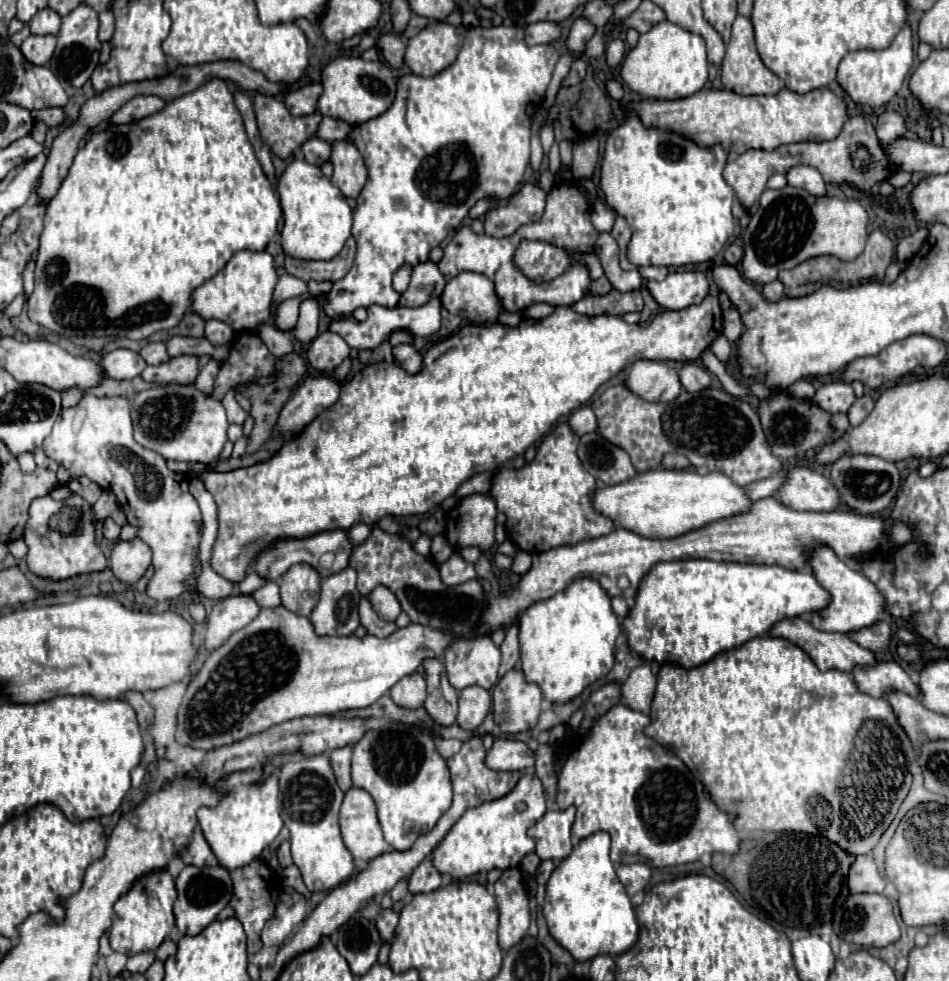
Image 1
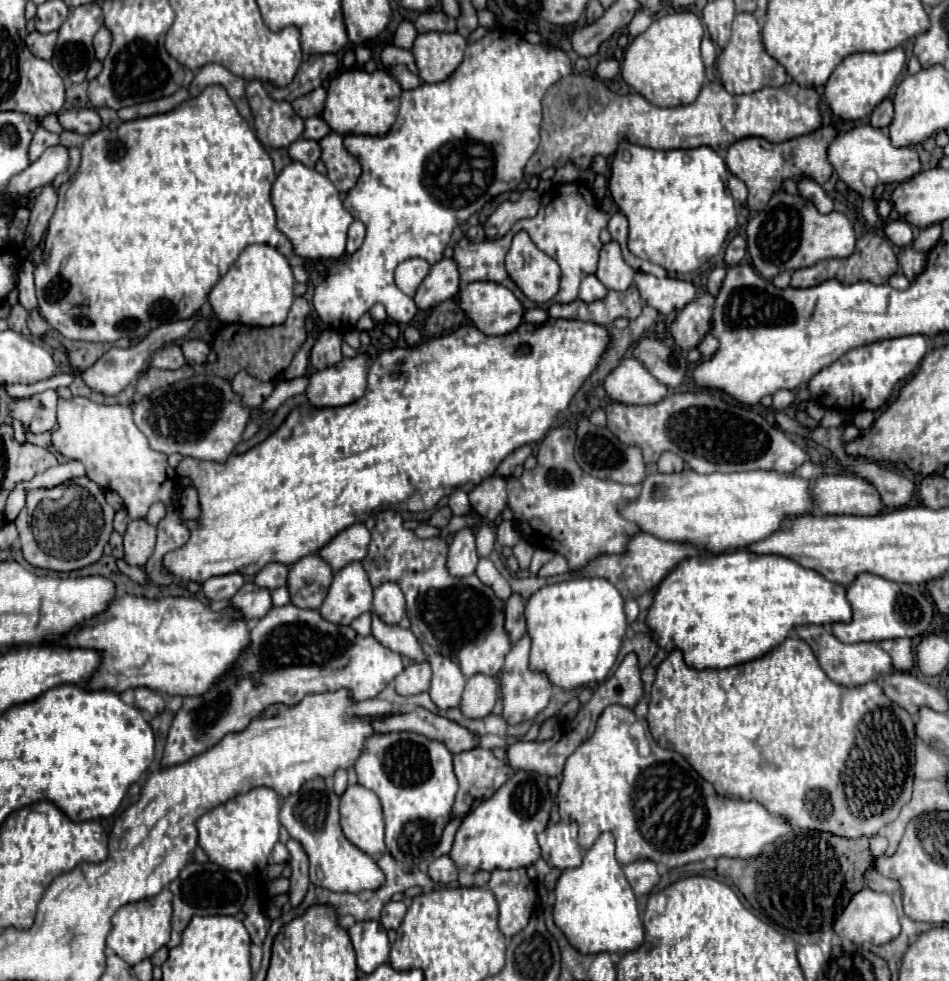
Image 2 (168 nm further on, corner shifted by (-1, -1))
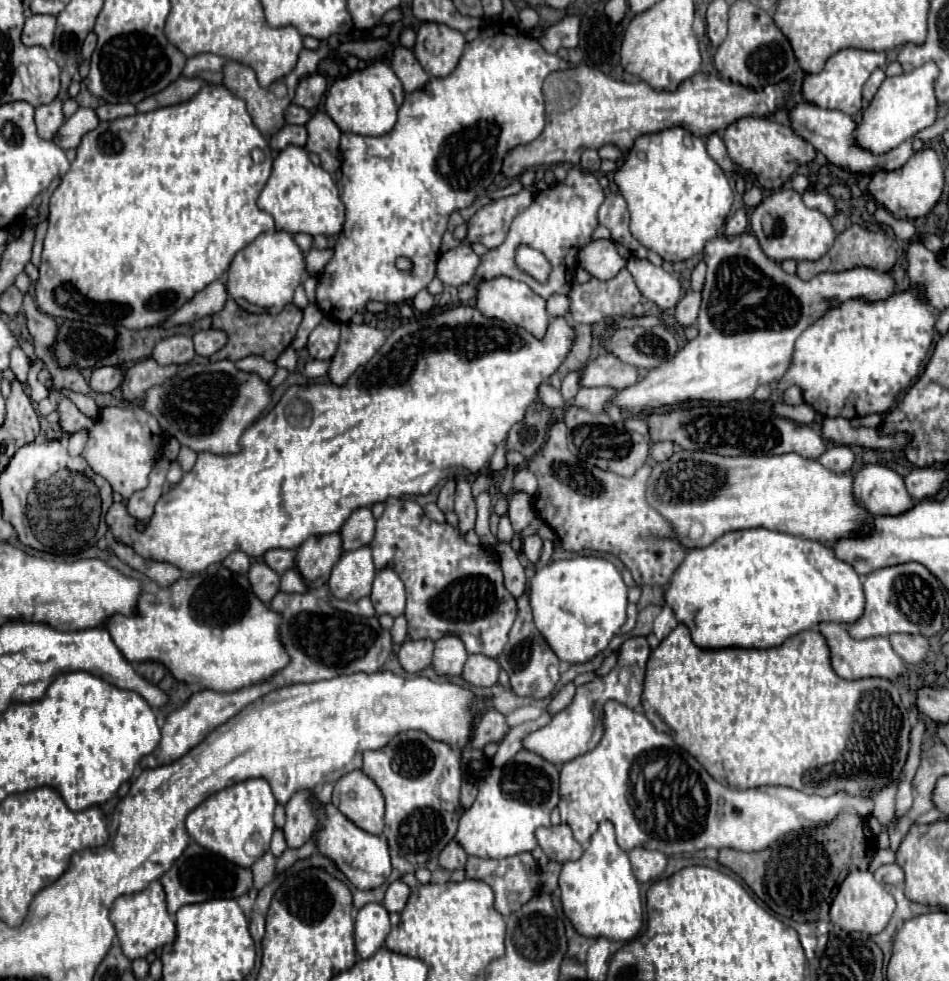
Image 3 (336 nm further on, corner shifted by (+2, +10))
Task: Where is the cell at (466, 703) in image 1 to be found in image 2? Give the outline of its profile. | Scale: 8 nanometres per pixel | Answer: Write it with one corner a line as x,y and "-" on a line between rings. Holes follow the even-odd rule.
476,674
476,676
468,678
468,682
466,682
460,710
462,710
464,718
480,720
492,712
496,700
498,700
496,678

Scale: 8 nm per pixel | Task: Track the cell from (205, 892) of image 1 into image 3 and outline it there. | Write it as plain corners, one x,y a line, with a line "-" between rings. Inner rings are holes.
191,843
183,851
183,855
173,863
173,867
161,877
161,885
167,895
169,915
175,915
179,907
189,903
199,903
219,897
241,897
253,887
253,877
249,869
235,867
233,863
227,863
223,857
203,849
201,845

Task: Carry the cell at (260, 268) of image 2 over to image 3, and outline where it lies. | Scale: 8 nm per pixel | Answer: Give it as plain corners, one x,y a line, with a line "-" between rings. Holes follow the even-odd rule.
269,231
259,235
251,245
247,245
243,251
239,251
227,271
227,293
233,297
245,311
249,313
281,313
285,305
293,301
293,293
297,285
305,279
307,269
305,269
305,253
299,249
295,243
293,235
287,231

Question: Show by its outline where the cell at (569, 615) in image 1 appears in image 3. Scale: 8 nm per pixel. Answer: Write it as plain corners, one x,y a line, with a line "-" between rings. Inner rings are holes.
571,557
553,561
531,579
529,597
535,625
561,661
585,663
605,651
625,623
627,589
619,569
609,559

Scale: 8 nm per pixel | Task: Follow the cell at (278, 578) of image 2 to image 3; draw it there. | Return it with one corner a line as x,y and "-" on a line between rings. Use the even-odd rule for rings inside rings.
271,549
263,555
263,559
277,573
285,573
295,565
295,551
291,551
291,549

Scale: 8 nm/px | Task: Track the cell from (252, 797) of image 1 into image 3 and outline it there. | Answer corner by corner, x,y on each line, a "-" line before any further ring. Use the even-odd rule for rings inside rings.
247,779
213,793
201,805
197,805
187,817
187,831
205,849
227,857
227,861
235,861
235,865
251,867
265,851
269,851
271,833
275,829
275,803
277,801
267,781

